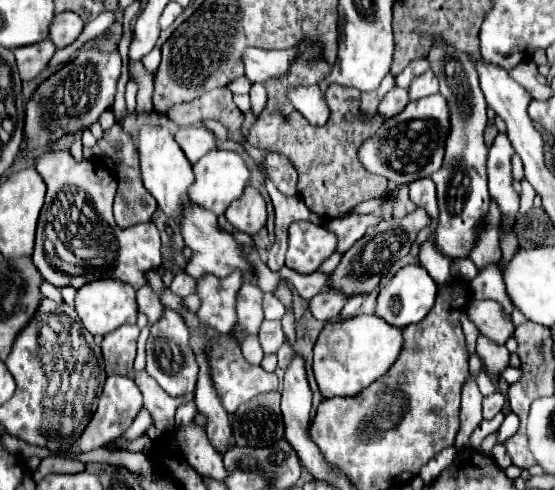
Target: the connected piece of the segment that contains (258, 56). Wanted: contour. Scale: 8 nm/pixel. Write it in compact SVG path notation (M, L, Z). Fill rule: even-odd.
M296 46L288 50L260 50L248 48L244 52L244 66L246 78L250 82L268 82L268 80L282 80L290 66L296 60Z

